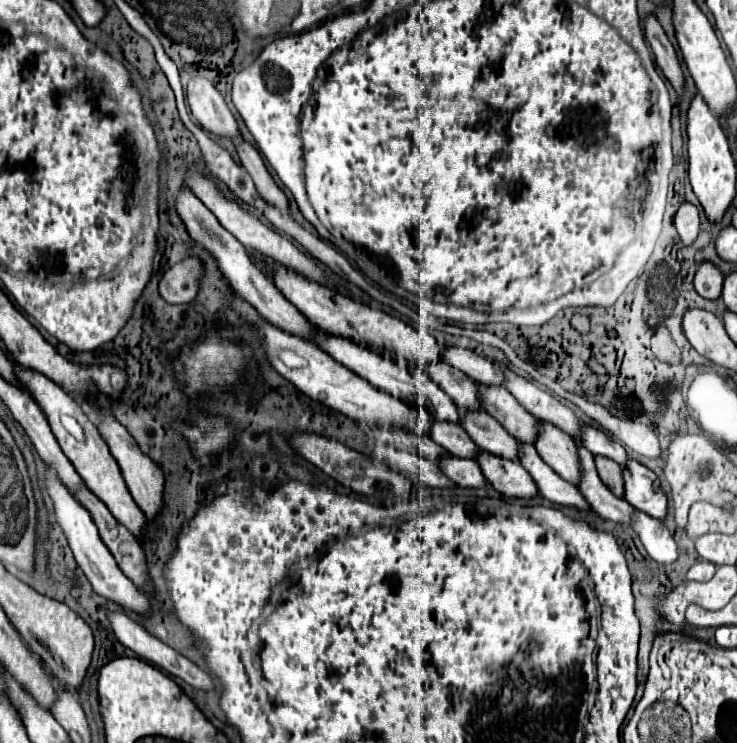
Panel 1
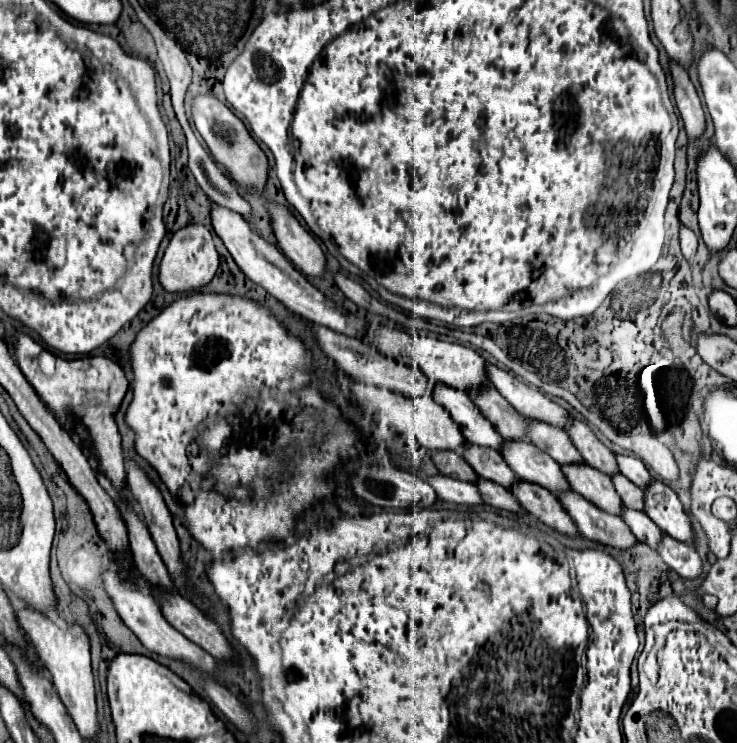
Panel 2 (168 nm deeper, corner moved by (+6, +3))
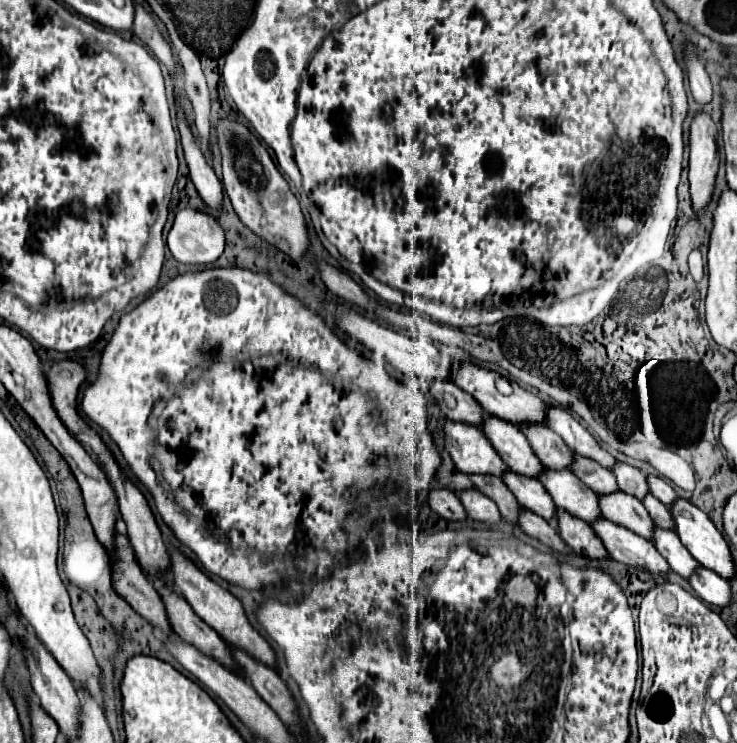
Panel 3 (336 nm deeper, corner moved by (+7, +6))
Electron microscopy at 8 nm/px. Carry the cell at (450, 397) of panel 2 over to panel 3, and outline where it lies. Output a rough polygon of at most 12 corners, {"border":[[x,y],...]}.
{"border":[[499,421],[483,425],[511,471],[535,479],[545,465],[521,429]]}

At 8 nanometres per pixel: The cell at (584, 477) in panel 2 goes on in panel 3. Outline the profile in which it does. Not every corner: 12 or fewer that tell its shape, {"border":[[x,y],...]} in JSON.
{"border":[[601,495],[609,521],[653,541],[655,523],[639,499]]}

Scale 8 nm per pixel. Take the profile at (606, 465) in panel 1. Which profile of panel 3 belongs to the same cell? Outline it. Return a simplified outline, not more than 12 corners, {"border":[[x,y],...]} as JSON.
{"border":[[653,495],[643,499],[657,527],[675,531],[667,505]]}

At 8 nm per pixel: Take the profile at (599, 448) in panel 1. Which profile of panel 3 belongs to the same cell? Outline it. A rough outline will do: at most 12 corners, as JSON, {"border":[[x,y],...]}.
{"border":[[647,477],[651,493],[667,507],[677,501],[675,489],[659,477]]}

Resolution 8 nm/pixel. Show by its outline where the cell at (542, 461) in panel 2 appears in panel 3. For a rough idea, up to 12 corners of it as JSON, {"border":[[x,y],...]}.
{"border":[[571,471],[539,481],[557,507],[589,525],[603,517],[597,493]]}

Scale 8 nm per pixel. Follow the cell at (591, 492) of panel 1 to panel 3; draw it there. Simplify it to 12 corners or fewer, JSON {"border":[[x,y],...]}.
{"border":[[655,531],[657,551],[671,569],[689,579],[701,567],[679,537]]}

